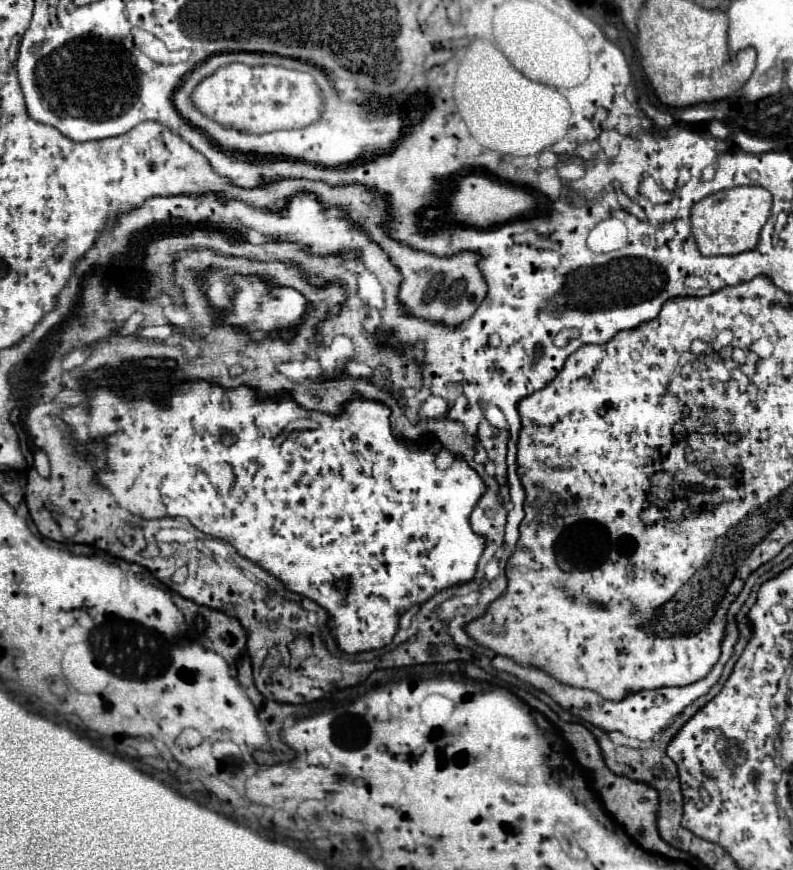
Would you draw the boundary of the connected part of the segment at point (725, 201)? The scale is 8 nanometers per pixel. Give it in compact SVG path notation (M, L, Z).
M734 187L718 191L692 207L692 235L702 255L738 255L752 251L772 213L772 195L764 187Z

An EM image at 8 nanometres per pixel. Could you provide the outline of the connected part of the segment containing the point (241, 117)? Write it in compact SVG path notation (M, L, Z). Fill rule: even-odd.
M228 65L204 79L192 93L192 103L210 119L244 129L250 133L268 133L276 129L298 129L314 123L320 117L322 97L310 73L300 73L284 67L264 65Z

